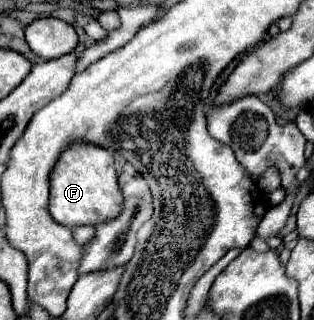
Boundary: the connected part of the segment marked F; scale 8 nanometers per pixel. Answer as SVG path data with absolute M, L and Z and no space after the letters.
M72 145L62 153L54 173L50 177L50 215L66 225L100 225L104 221L112 221L122 213L124 197L118 187L118 177L114 171L114 157L108 149L96 145Z

